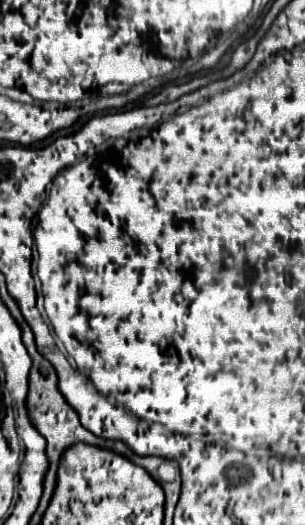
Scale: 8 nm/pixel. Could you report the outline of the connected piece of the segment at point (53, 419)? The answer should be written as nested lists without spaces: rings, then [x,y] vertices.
[[[20,317],[20,319],[18,319],[18,325],[20,325],[20,329],[22,329],[24,345],[26,345],[28,353],[30,353],[30,357],[32,357],[30,383],[28,383],[28,397],[26,397],[26,409],[28,409],[28,417],[30,417],[30,421],[32,421],[32,425],[34,425],[34,427],[36,427],[36,431],[46,439],[46,455],[48,455],[48,461],[50,461],[50,465],[48,465],[48,473],[52,473],[52,477],[56,475],[56,465],[58,465],[60,455],[64,453],[64,449],[68,449],[68,447],[70,447],[70,445],[74,445],[74,443],[90,443],[90,445],[96,445],[96,447],[114,449],[114,451],[122,453],[124,457],[128,457],[128,459],[130,459],[130,461],[134,461],[136,465],[144,465],[144,469],[146,469],[146,471],[148,471],[156,481],[160,481],[160,477],[158,477],[158,467],[160,467],[162,463],[166,463],[166,459],[164,459],[164,457],[154,457],[154,455],[140,457],[140,455],[136,455],[134,451],[130,451],[126,443],[98,437],[98,435],[90,433],[88,429],[84,429],[84,427],[80,425],[76,411],[74,411],[74,409],[64,401],[62,393],[58,391],[58,377],[56,377],[54,367],[52,367],[52,365],[50,365],[50,363],[48,363],[48,361],[46,361],[46,359],[36,351],[34,335],[32,335],[32,331],[30,331],[28,323]]]

